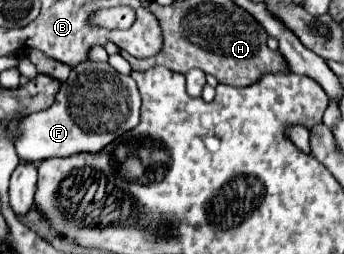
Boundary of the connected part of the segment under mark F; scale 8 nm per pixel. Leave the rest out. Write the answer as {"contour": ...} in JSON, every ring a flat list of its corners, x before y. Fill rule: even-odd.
{"contour":[[84,61,70,71,56,101,46,111,28,115,20,123,16,153,20,161,40,163,48,157,68,157,80,151,100,151,140,123,140,93,130,75,120,75,108,63]]}

